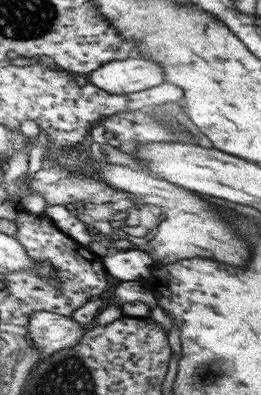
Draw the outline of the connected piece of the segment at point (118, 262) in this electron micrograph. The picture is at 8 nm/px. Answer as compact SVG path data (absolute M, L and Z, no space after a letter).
M135 247L112 251L100 259L106 274L119 282L138 280L144 282L155 264L147 252Z

